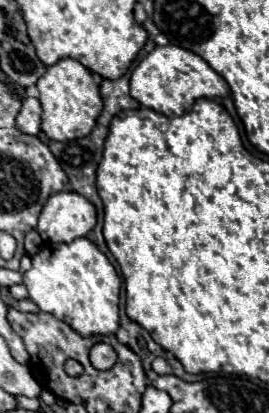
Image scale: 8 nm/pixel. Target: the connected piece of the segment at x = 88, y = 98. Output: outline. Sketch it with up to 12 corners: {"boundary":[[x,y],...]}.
{"boundary":[[63,58],[37,80],[49,140],[91,134],[103,100],[91,72]]}

